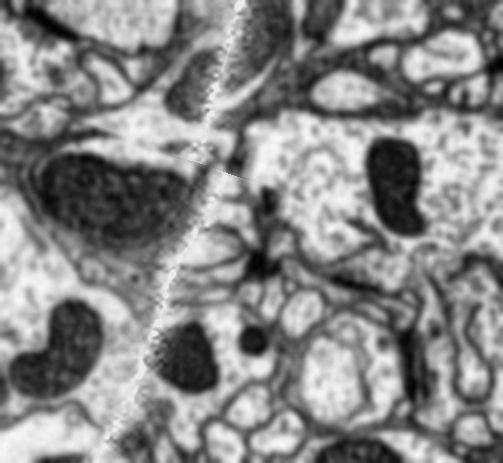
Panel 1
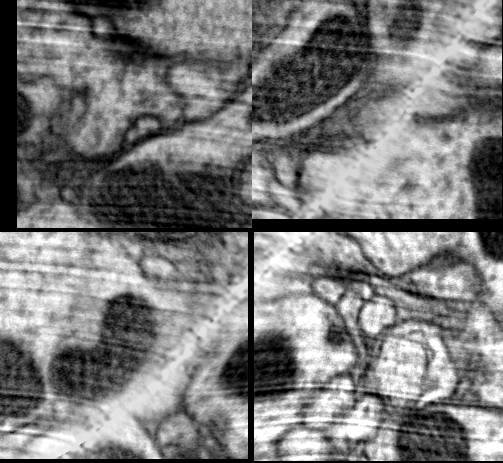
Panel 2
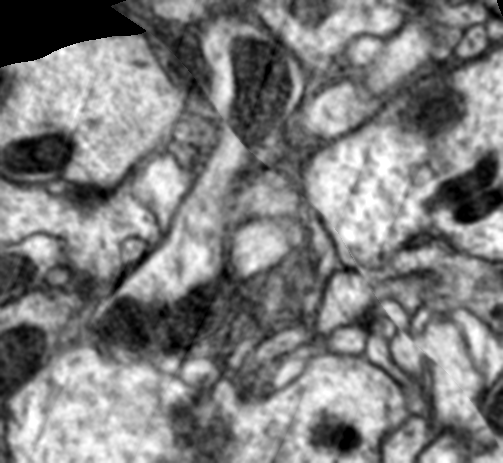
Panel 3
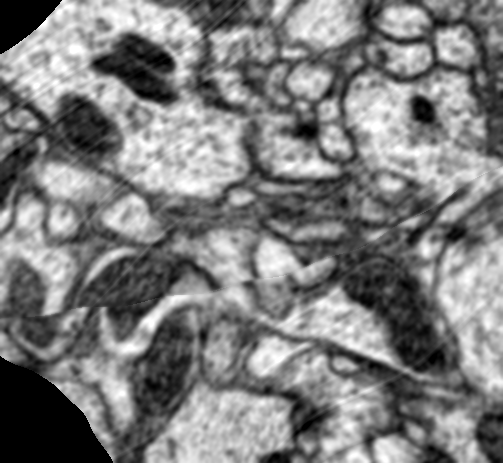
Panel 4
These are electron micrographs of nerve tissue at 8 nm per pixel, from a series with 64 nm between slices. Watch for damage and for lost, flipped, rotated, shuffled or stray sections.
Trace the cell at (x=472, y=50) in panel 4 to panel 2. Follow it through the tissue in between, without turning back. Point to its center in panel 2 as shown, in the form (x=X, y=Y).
(x=306, y=451)

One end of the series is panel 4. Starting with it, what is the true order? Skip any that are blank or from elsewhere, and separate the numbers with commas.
4, 3, 2, 1

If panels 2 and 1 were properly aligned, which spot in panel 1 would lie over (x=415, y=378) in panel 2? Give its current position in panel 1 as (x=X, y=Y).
(x=342, y=396)

